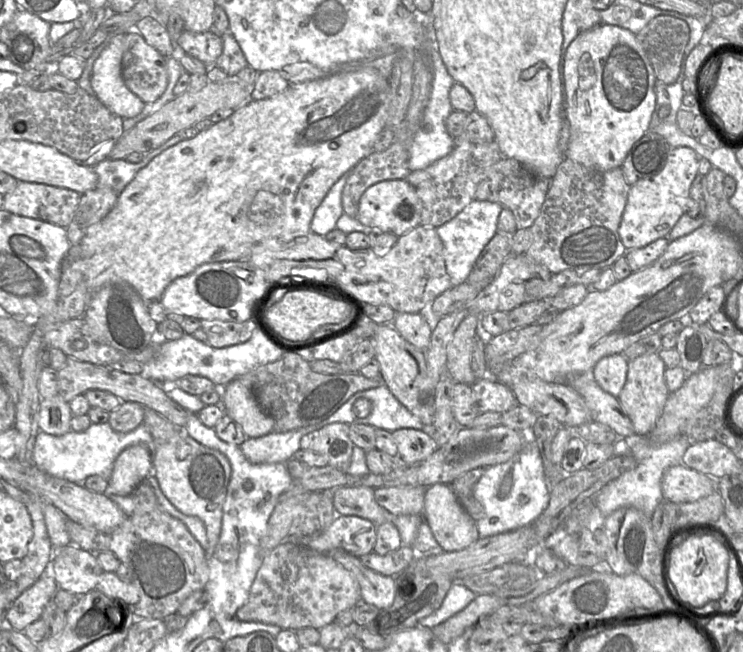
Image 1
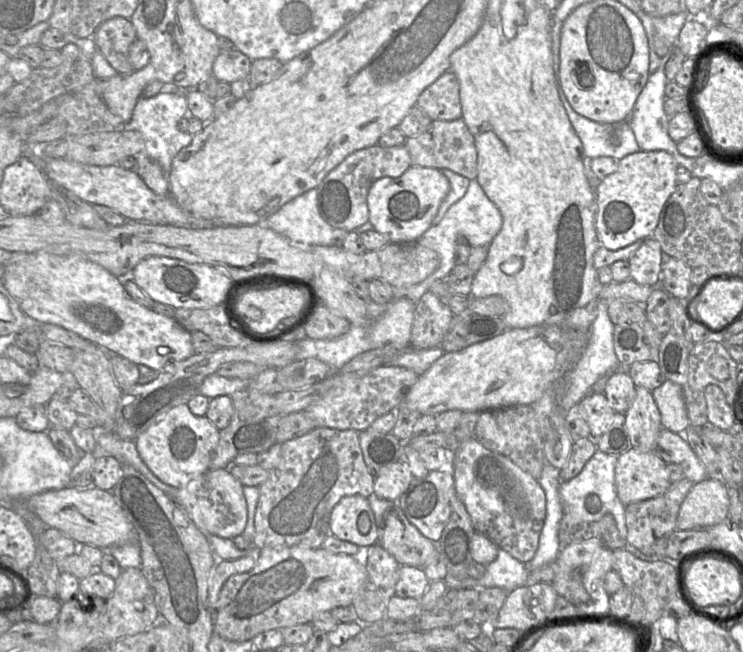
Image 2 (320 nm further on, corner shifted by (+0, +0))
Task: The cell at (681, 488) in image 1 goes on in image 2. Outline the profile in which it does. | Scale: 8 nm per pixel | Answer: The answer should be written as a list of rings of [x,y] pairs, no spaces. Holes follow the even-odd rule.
[[[631,447],[618,455],[615,485],[620,501],[627,506],[665,493],[671,485],[666,465],[654,451]]]

